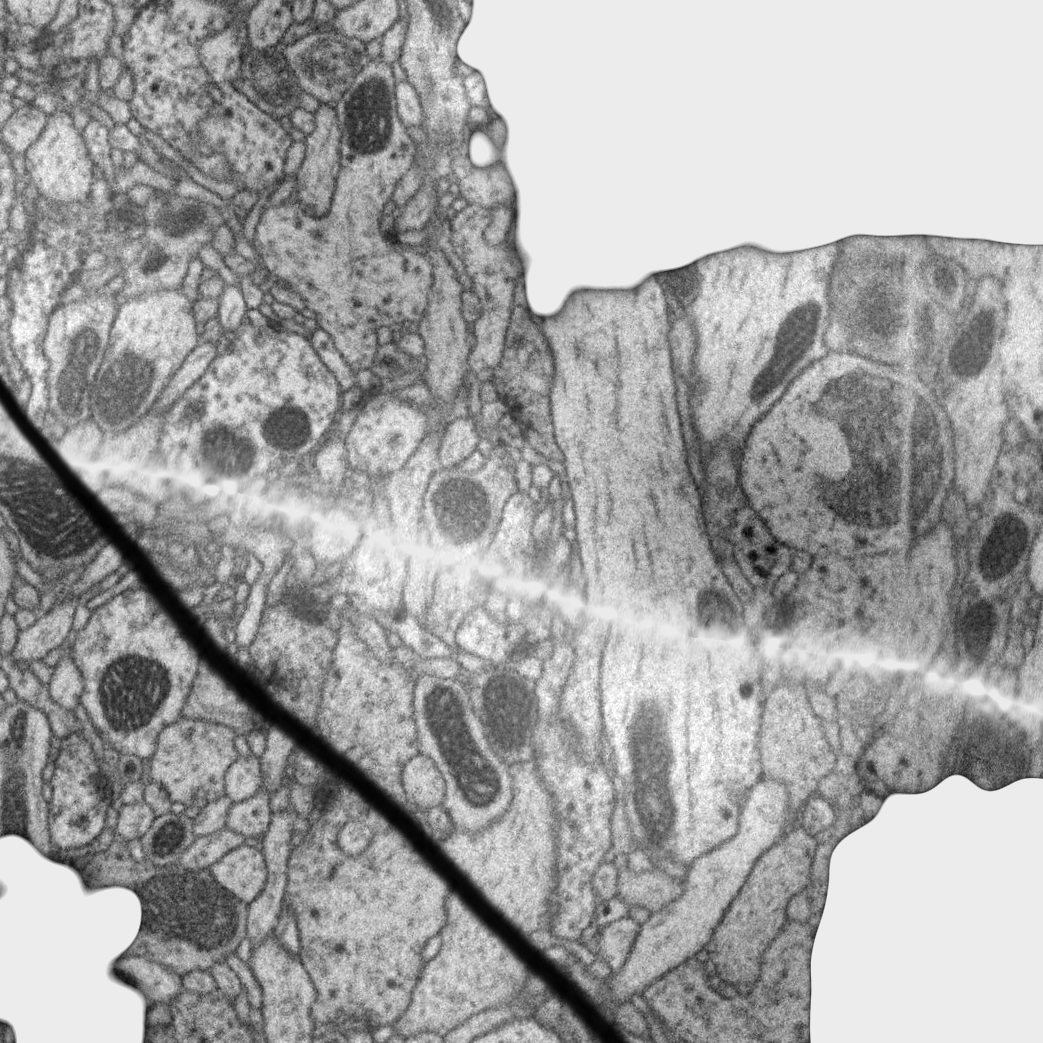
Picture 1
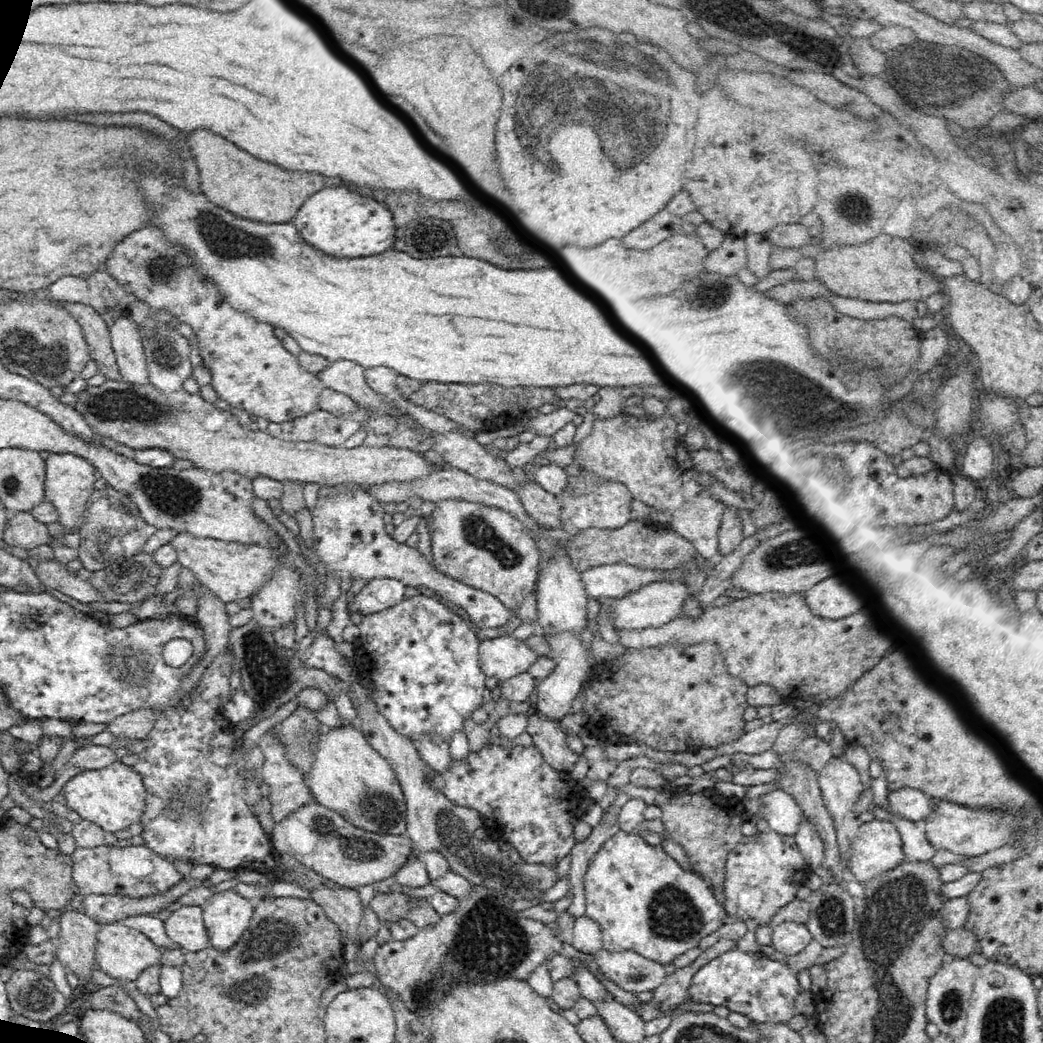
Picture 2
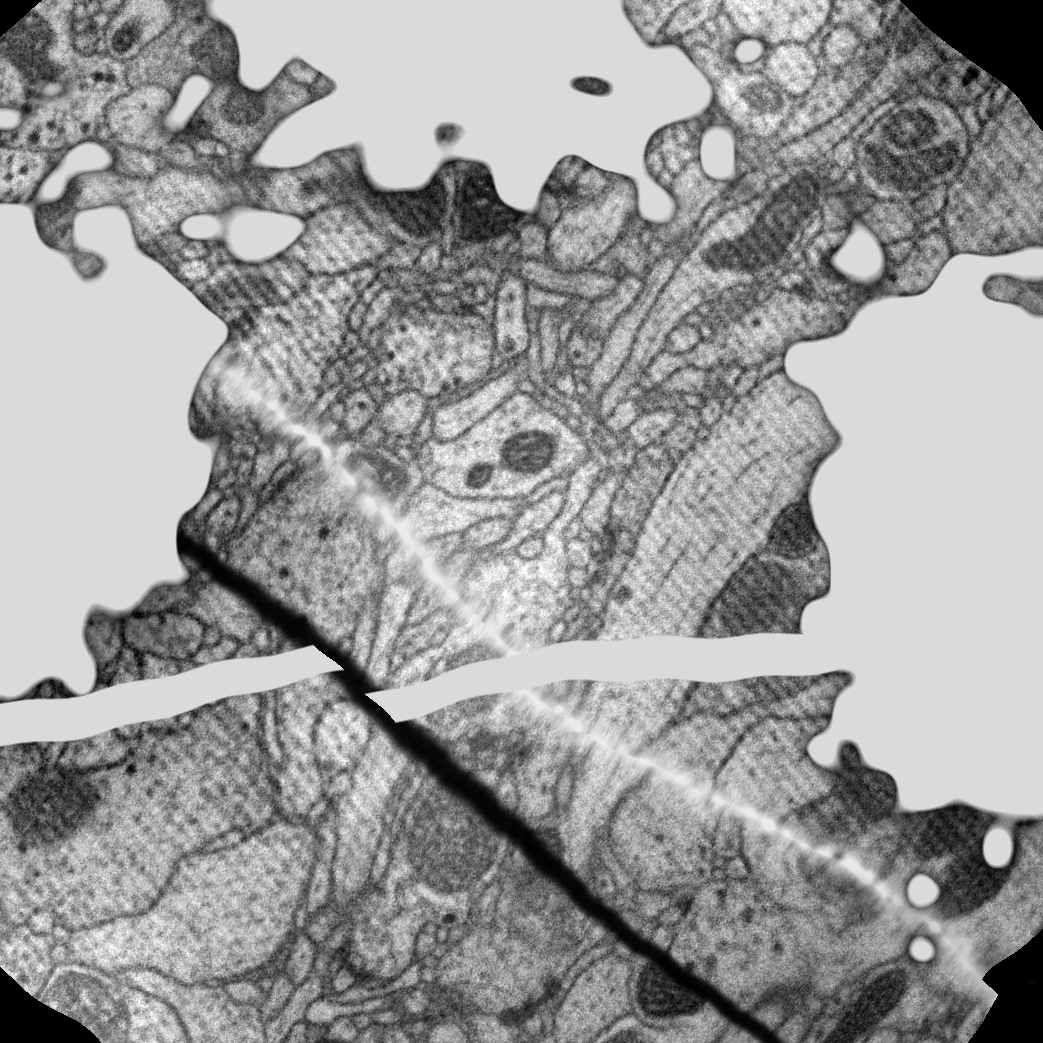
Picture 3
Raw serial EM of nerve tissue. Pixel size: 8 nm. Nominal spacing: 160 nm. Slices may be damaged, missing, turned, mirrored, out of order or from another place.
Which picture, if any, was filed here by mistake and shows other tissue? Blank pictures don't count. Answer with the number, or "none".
none

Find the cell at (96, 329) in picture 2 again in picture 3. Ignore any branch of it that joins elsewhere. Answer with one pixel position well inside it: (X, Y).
(836, 209)

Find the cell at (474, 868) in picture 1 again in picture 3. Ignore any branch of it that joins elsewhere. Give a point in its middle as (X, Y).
(219, 916)

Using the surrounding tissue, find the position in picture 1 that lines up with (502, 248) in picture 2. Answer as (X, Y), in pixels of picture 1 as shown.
(684, 360)

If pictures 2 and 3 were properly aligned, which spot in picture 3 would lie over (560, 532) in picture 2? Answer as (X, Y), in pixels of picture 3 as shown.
(476, 529)

